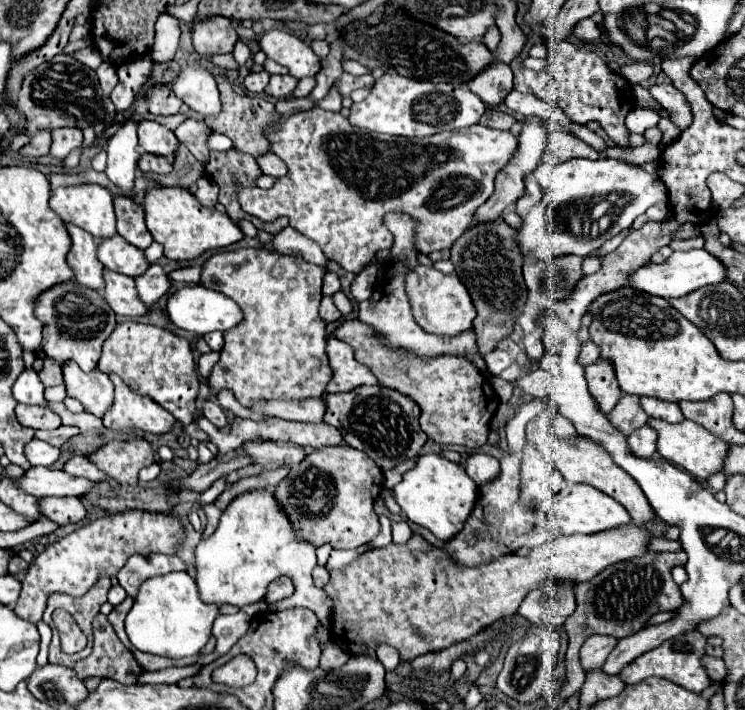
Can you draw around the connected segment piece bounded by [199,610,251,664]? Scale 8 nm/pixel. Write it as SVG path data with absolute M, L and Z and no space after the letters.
M239 610L237 614L231 614L231 616L219 616L219 618L215 620L215 626L213 626L213 630L215 630L213 636L215 636L215 640L217 640L217 646L215 646L213 654L203 656L203 658L199 660L199 664L209 664L209 662L213 662L215 658L227 654L229 648L249 630L249 620L251 620L251 618L249 618L243 610Z

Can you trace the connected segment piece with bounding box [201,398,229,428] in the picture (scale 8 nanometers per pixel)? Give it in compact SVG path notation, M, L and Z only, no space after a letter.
M213 398L203 400L201 412L203 412L203 416L205 416L209 422L213 422L217 428L221 428L221 426L227 426L227 424L229 424L227 416L223 414L223 408L221 408Z

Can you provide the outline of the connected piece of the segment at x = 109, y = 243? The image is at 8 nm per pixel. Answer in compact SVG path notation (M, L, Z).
M113 234L101 240L97 244L97 256L105 268L117 270L131 278L135 278L137 274L143 274L149 266L145 254L139 248L125 242L125 238L121 238L119 234Z

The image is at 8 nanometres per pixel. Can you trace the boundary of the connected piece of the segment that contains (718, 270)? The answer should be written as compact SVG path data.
M695 248L695 250L687 250L687 252L673 252L663 264L647 264L641 270L637 270L629 284L641 292L647 294L655 294L661 298L681 298L693 290L699 290L703 286L709 284L719 284L727 278L727 268L725 264L715 258L713 254L709 254L703 248Z

